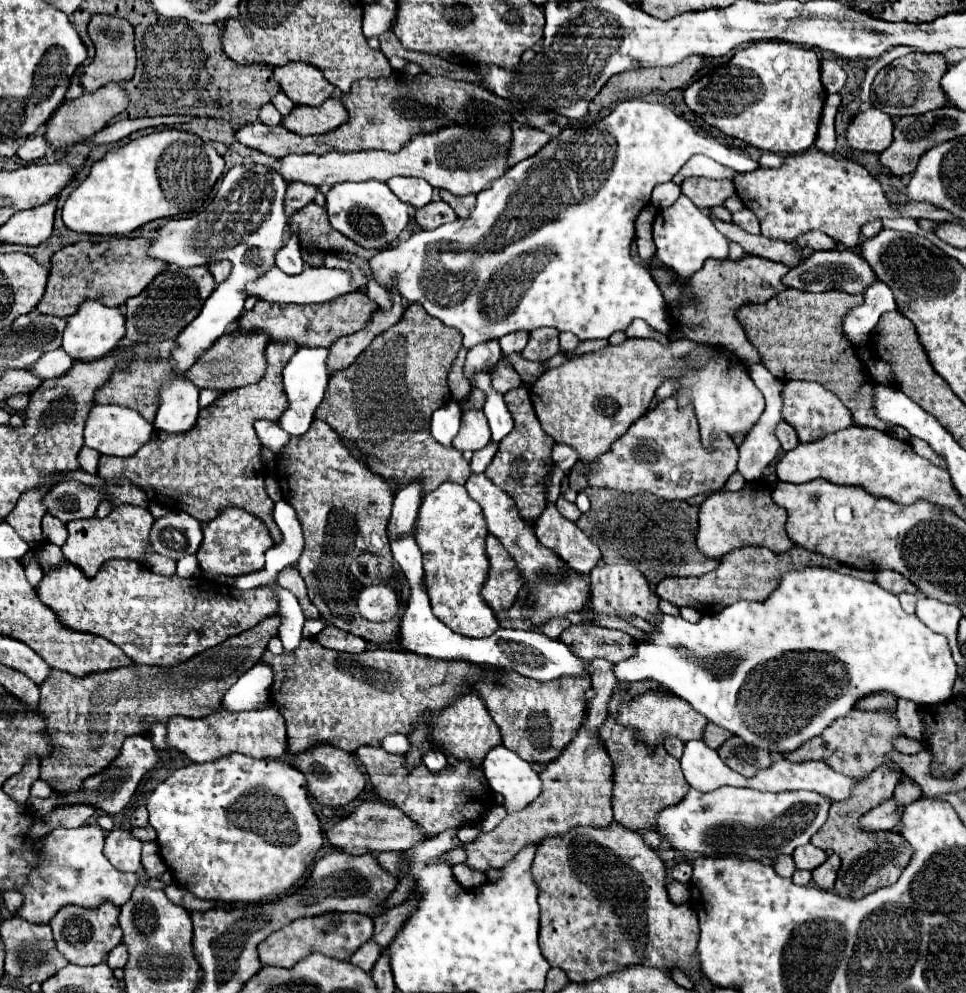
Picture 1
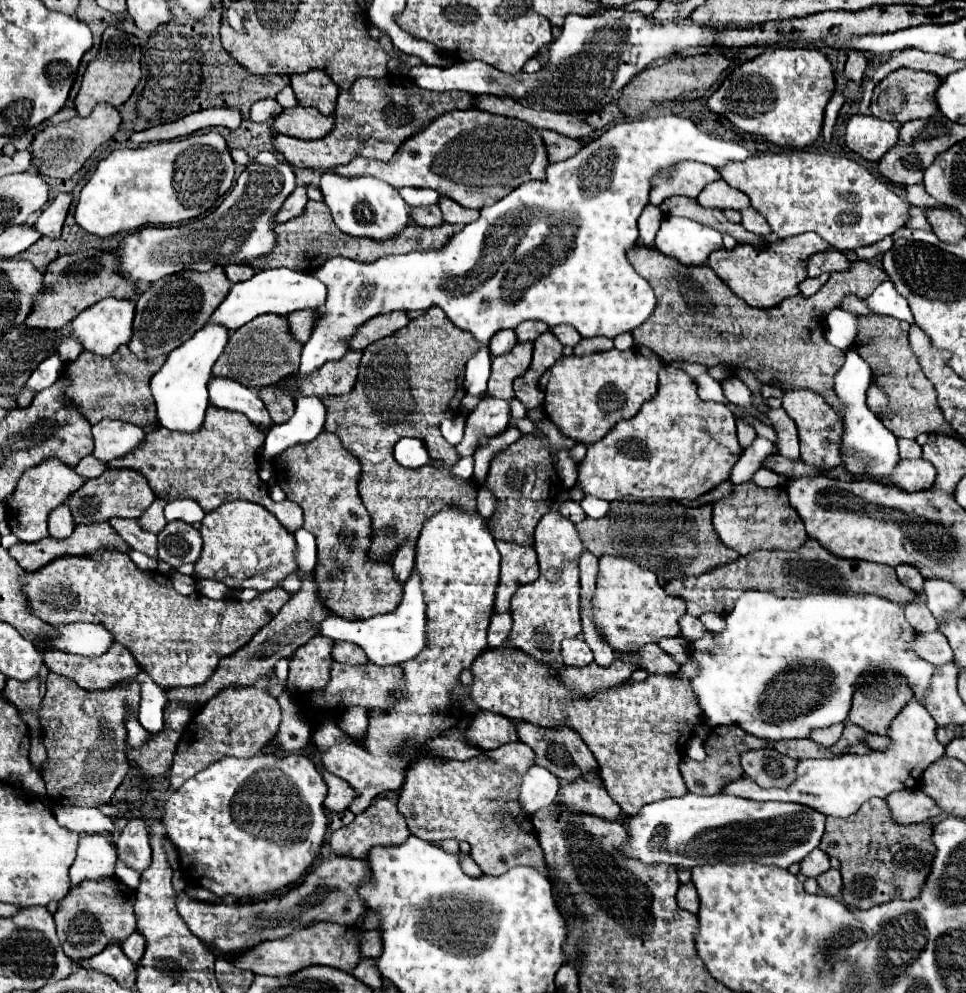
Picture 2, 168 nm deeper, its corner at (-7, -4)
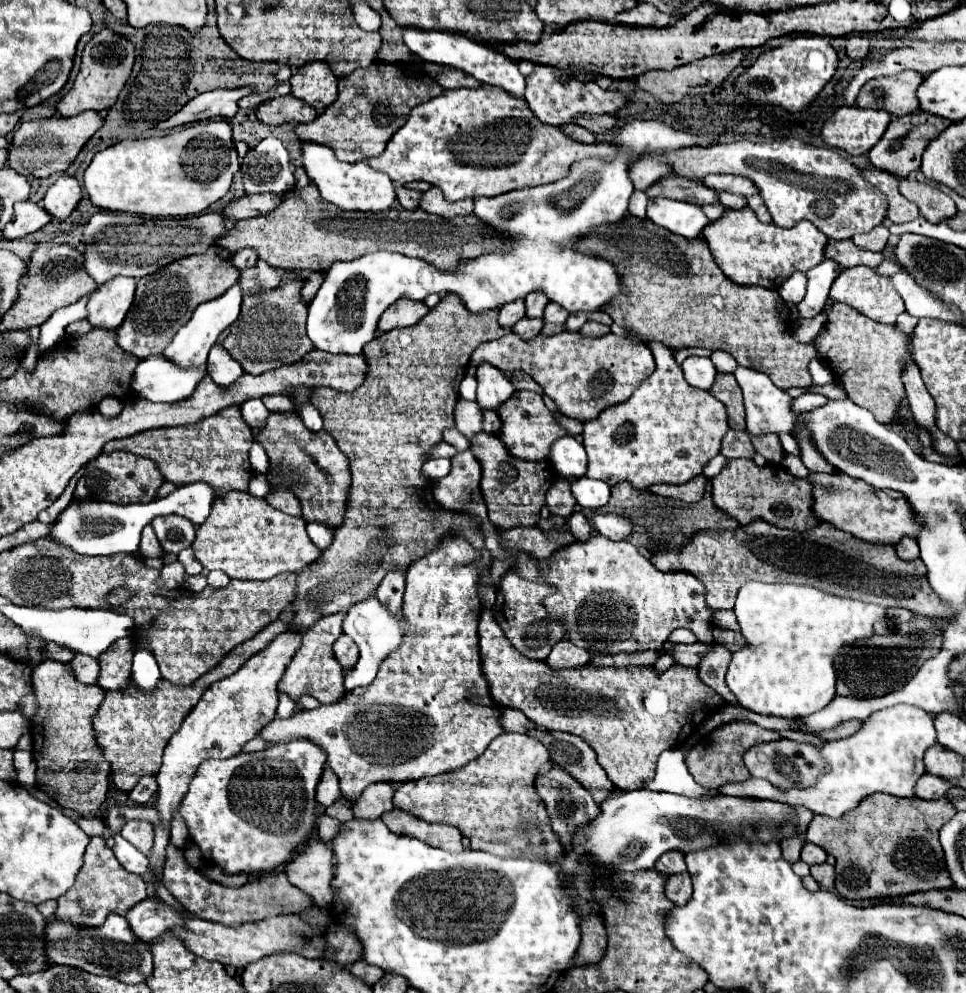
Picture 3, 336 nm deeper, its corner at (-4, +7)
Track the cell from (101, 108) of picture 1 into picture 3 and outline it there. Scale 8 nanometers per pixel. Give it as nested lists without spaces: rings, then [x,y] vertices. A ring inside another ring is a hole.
[[[83,111],[75,117],[53,115],[47,119],[31,119],[21,123],[13,135],[9,149],[9,167],[17,173],[33,177],[49,177],[51,173],[65,173],[71,161],[79,155],[81,147],[103,127],[103,115],[99,111]]]

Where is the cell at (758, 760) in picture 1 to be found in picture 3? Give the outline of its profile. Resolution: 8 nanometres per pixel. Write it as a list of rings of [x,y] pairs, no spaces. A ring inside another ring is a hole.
[[[779,739],[773,743],[759,743],[745,751],[745,767],[753,777],[767,779],[769,783],[775,783],[779,789],[791,789],[791,787],[807,787],[815,783],[815,777],[823,769],[827,769],[825,761],[819,757],[819,749],[807,743],[797,743],[789,739]]]

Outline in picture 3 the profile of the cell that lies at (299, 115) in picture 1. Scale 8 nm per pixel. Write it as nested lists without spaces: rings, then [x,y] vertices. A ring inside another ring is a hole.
[[[291,93],[285,97],[275,97],[271,101],[265,101],[257,109],[257,117],[263,123],[281,125],[281,123],[311,123],[317,119],[317,111],[307,105],[305,101],[293,97]]]

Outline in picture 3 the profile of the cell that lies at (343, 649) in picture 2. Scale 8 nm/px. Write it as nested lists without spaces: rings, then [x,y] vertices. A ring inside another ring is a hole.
[[[345,633],[335,641],[333,645],[333,653],[337,657],[337,661],[343,665],[343,669],[353,669],[357,659],[359,659],[359,649],[357,645],[351,641],[351,637],[347,637]]]

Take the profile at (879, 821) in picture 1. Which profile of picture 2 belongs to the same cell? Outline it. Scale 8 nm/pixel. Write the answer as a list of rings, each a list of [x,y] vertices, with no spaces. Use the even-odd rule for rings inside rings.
[[[918,788],[894,792],[886,798],[886,802],[890,804],[892,818],[900,824],[924,822],[924,820],[940,816],[940,812],[942,812],[938,808],[938,804],[934,800],[930,800],[930,796],[922,794]]]

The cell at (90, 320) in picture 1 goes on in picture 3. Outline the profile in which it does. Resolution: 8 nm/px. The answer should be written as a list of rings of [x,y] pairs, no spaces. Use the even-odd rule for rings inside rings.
[[[115,277],[113,281],[99,285],[99,289],[89,295],[87,321],[93,329],[115,331],[123,323],[133,303],[133,295],[135,279],[129,277]]]

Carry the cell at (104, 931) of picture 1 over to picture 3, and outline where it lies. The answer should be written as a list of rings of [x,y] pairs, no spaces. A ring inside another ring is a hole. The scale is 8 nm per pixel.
[[[93,837],[87,845],[83,867],[77,873],[73,887],[57,899],[55,917],[61,921],[69,921],[75,927],[101,927],[109,913],[127,915],[137,903],[147,899],[147,885],[141,875],[133,875],[123,869],[123,865],[115,859],[113,851],[105,847],[103,837]]]

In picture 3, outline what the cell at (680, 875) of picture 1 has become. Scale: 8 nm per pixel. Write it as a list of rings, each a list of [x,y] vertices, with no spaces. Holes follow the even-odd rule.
[[[671,851],[663,857],[659,857],[659,861],[655,863],[655,867],[659,867],[659,871],[663,871],[665,875],[673,875],[673,873],[685,873],[687,867],[685,867],[685,855],[683,853],[677,853],[677,851]]]

